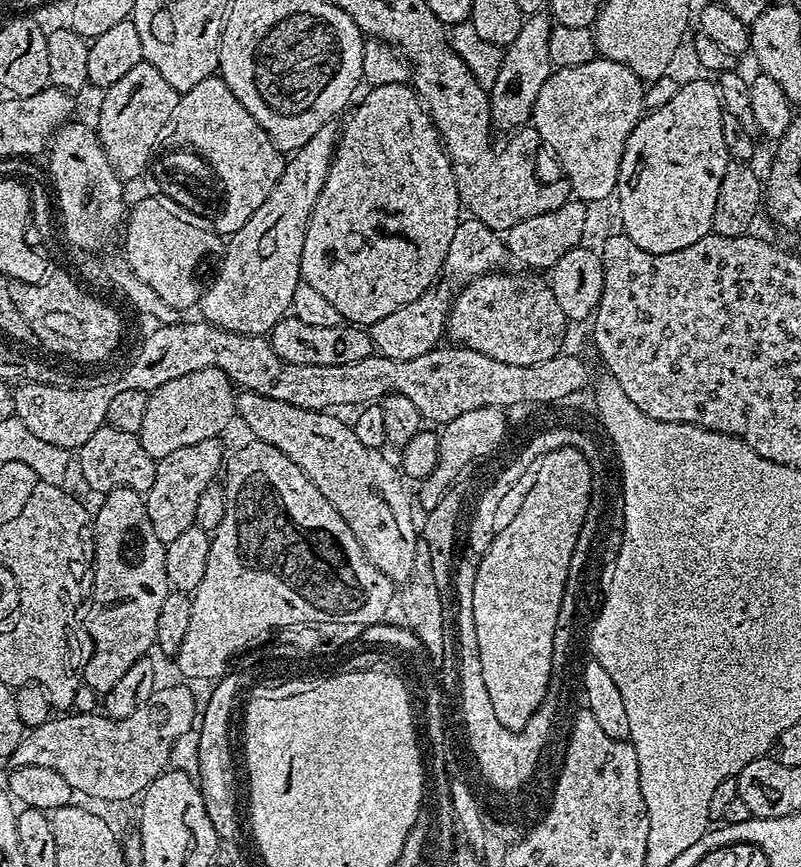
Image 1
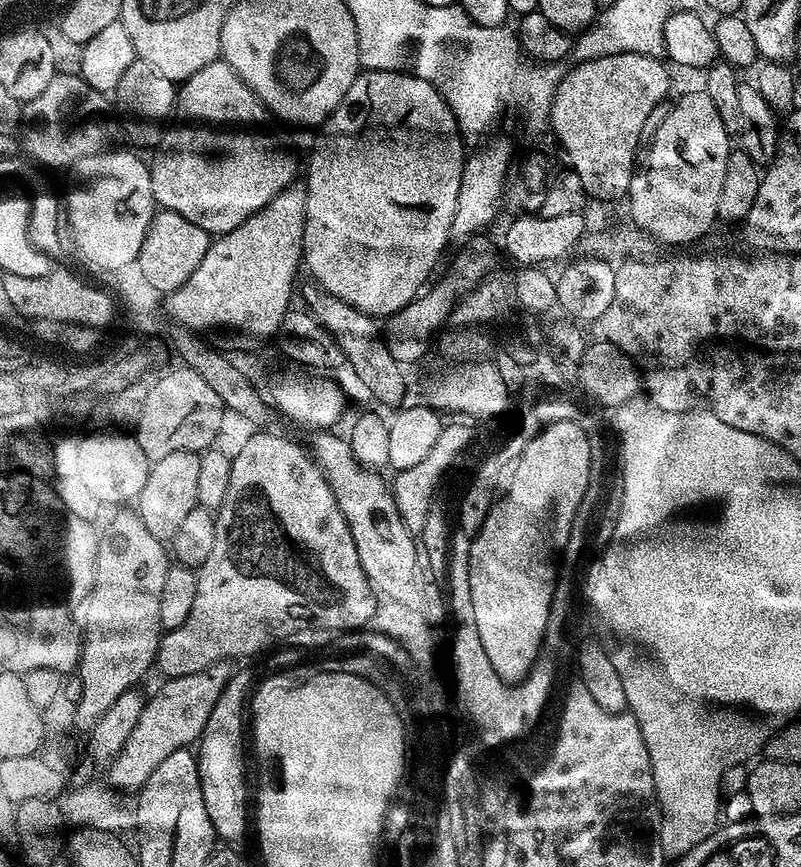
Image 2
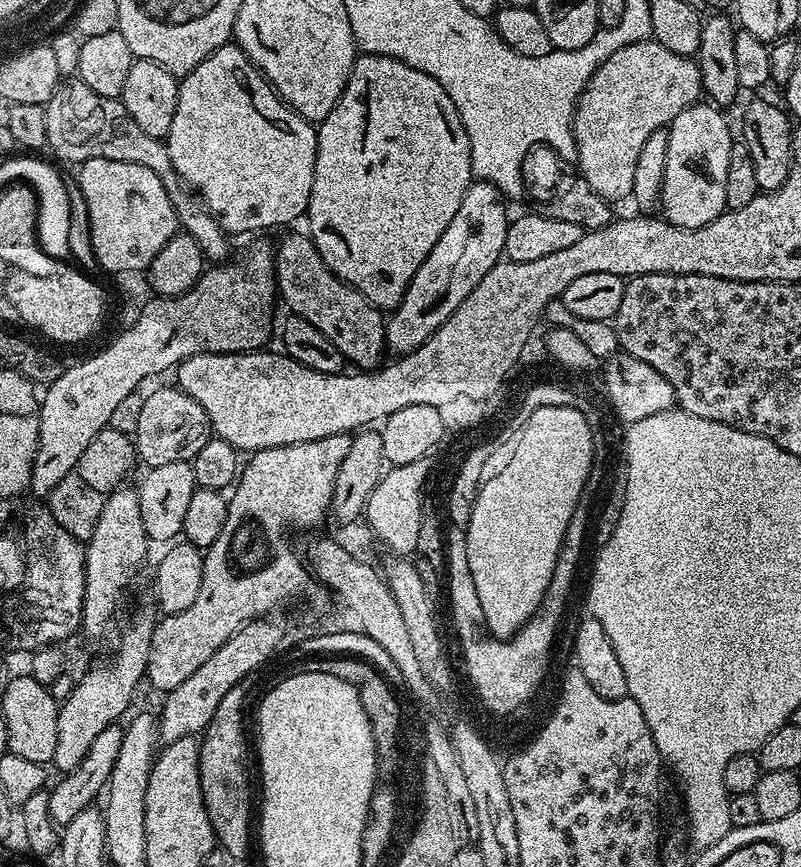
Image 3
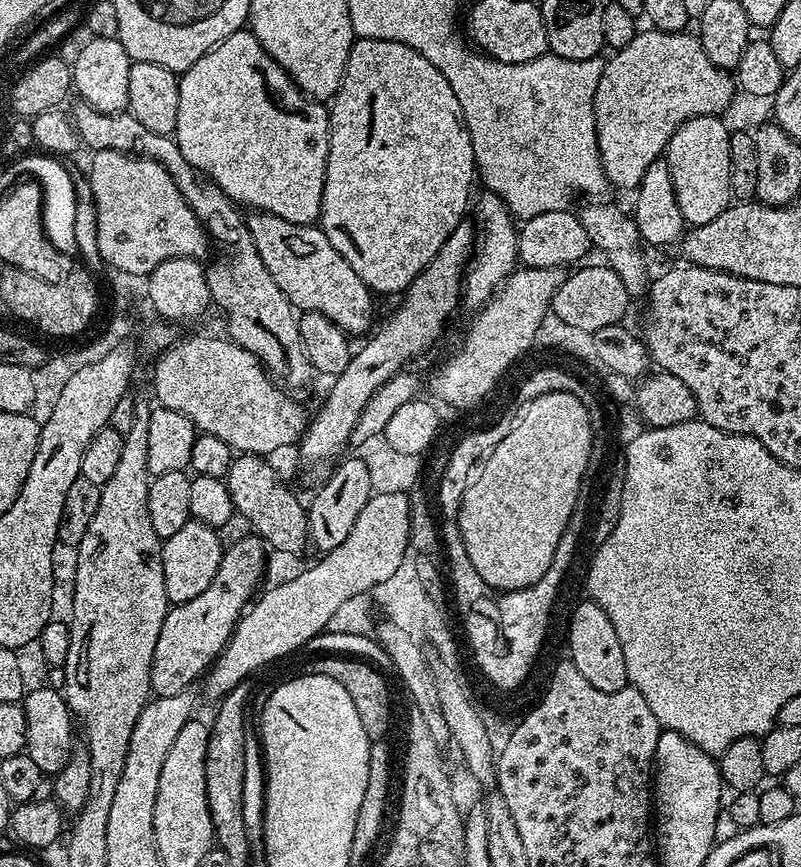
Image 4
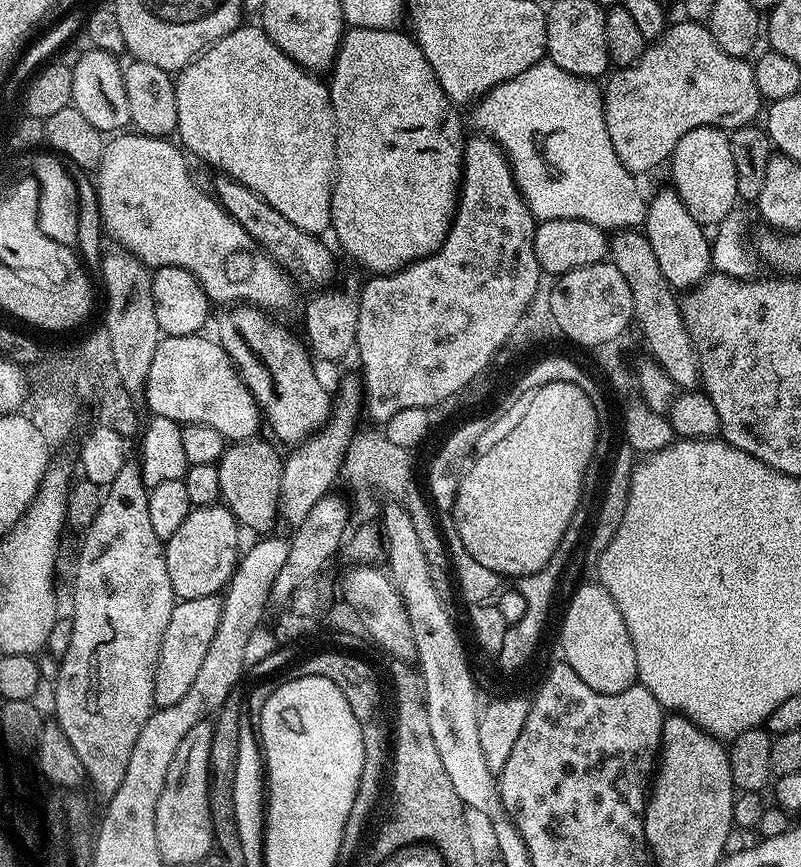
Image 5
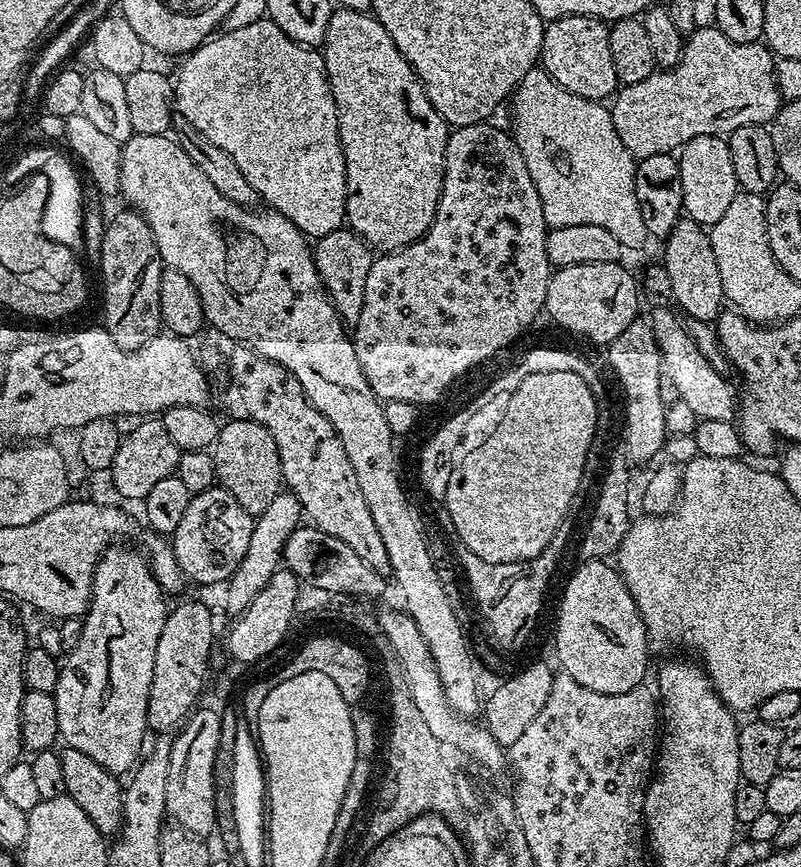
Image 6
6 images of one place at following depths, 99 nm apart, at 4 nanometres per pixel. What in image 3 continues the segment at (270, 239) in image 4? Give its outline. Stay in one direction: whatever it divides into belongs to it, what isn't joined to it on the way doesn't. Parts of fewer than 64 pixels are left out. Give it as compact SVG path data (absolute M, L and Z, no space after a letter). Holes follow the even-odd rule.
M292 232L282 237L280 245L274 248L275 285L279 299L282 304L284 300L291 315L301 316L310 322L310 326L326 334L326 338L338 346L349 365L356 364L352 366L360 370L379 369L386 353L385 313L375 308L356 288L339 280L328 269L326 262L322 262L311 235L301 232Z

